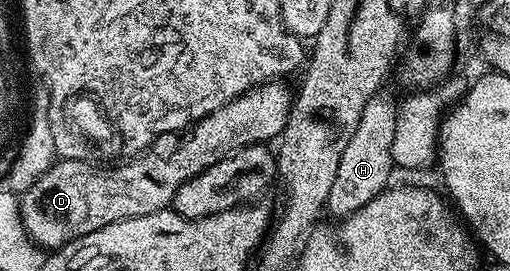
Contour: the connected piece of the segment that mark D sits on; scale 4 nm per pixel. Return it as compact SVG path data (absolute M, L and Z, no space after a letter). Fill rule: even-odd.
M275 80L273 82L266 82L262 86L253 86L251 90L247 90L246 93L241 94L239 98L234 98L228 104L224 104L220 108L216 108L216 112L212 112L208 116L204 116L193 126L189 127L181 135L182 138L174 147L171 148L167 154L152 154L153 152L143 152L137 156L131 157L123 166L114 166L111 170L97 170L89 161L82 161L80 159L68 159L63 158L61 160L55 160L47 170L40 175L40 177L31 184L27 190L20 194L20 213L22 216L22 226L26 229L26 233L30 235L30 241L39 248L57 248L60 246L67 246L72 240L76 240L80 236L88 236L88 232L96 232L96 228L104 228L108 224L116 224L116 220L128 220L129 218L135 218L136 216L148 216L152 212L160 212L167 209L173 203L176 196L176 188L180 188L188 180L192 180L200 172L204 172L208 168L212 168L212 164L216 164L220 160L229 158L231 154L235 154L238 150L243 150L245 146L252 146L255 144L266 144L271 140L269 138L277 139L281 135L282 129L286 127L286 121L290 115L290 104L292 101L292 90L286 87L287 83L282 80Z

